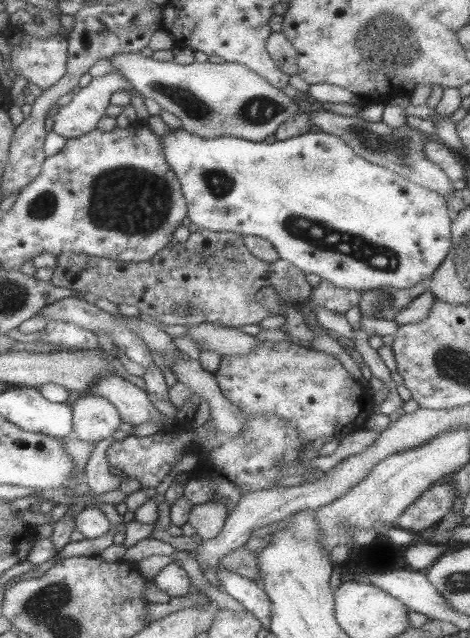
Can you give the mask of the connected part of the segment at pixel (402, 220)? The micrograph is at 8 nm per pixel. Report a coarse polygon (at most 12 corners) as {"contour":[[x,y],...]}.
{"contour":[[313,129],[160,136],[194,228],[337,288],[411,288],[440,192]]}

